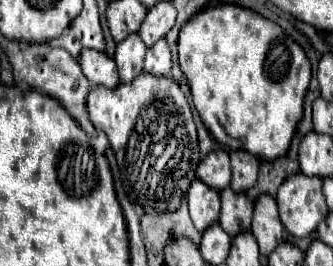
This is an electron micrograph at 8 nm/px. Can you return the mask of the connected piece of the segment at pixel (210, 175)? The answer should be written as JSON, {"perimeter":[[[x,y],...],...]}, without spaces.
{"perimeter":[[[214,150],[210,154],[206,154],[198,168],[196,168],[196,174],[202,182],[210,184],[212,188],[216,190],[222,190],[230,184],[230,158],[228,158],[228,152],[226,150]]]}

